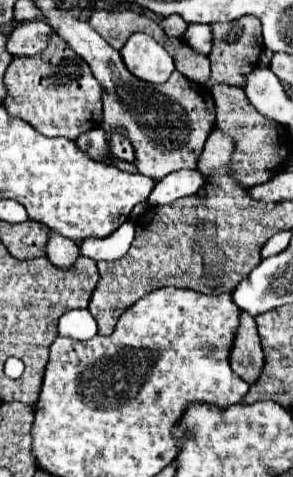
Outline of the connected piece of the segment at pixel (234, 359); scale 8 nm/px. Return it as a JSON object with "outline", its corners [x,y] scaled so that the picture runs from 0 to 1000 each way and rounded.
{"outline":[[[823,658],[823,683],[788,734],[788,771],[843,805],[870,805],[898,776],[898,734],[863,662]]]}

